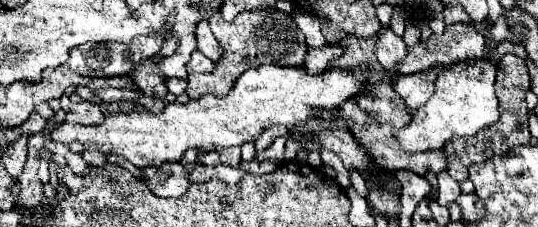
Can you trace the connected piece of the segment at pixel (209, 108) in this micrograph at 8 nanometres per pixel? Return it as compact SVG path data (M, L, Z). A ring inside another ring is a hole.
M262 65L242 73L224 97L202 95L196 101L190 99L186 105L170 103L160 115L146 109L140 113L106 111L104 121L94 127L80 127L64 121L54 125L52 139L64 145L82 143L84 149L116 153L136 167L160 167L168 161L180 161L182 155L194 147L214 149L242 145L244 141L252 141L270 125L284 125L292 129L294 123L306 121L310 117L312 107L336 109L348 97L358 95L364 89L364 79L368 83L376 83L382 77L378 73L370 73L368 69L354 73L330 69L322 75L308 75L304 67Z

